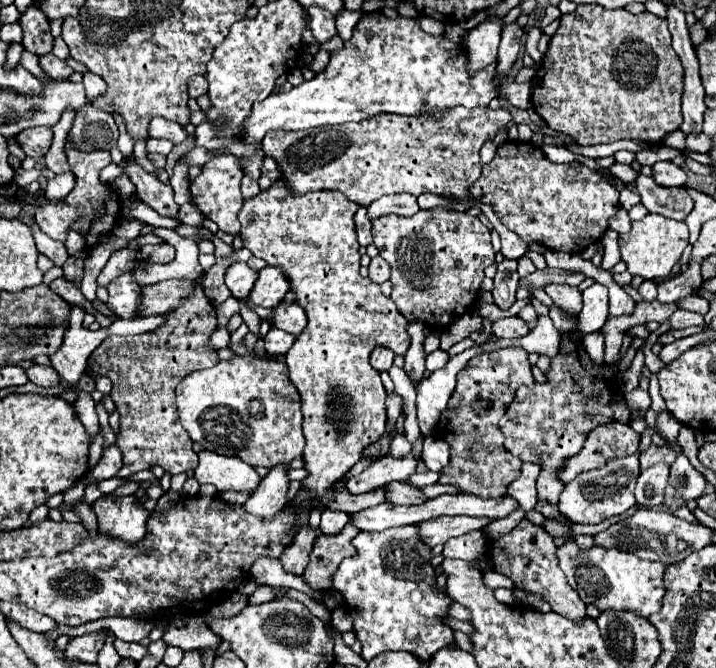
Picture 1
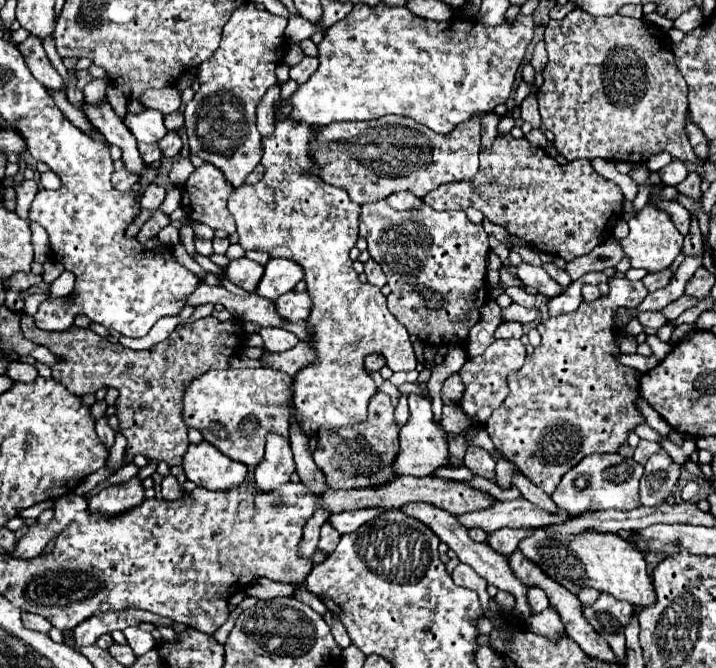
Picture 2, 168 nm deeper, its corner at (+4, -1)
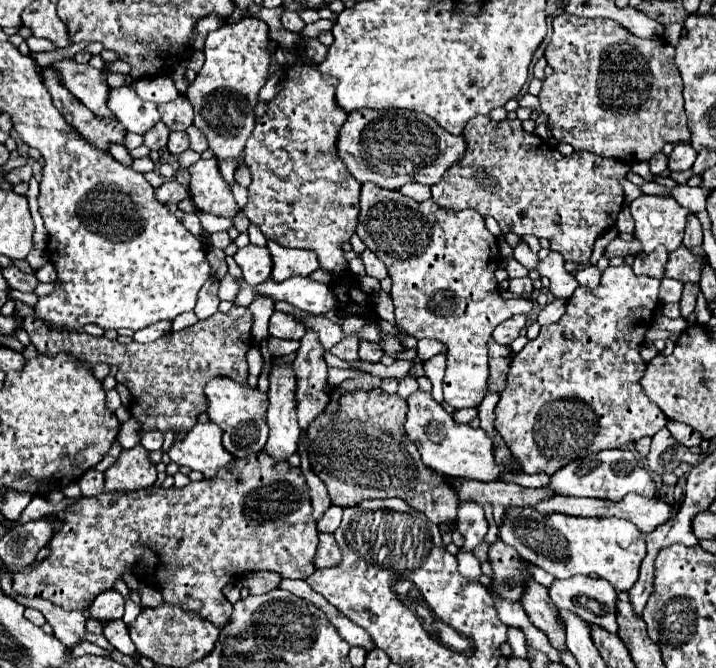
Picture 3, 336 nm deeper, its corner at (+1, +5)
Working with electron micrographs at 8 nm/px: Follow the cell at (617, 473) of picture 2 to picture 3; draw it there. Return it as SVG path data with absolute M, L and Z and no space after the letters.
M604 450L600 454L590 454L588 458L582 458L580 462L570 462L564 466L564 470L558 470L548 488L556 492L558 496L590 496L590 498L604 498L604 500L614 500L620 502L626 494L634 492L644 498L654 498L656 496L656 486L652 476L648 474L646 468L638 464L638 458L630 450Z

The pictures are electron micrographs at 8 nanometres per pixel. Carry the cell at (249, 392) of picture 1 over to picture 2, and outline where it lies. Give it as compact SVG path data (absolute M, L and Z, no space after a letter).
M229 368L229 370L211 370L205 376L199 376L191 382L191 386L185 390L183 398L183 418L189 426L199 428L203 438L209 440L215 448L219 448L225 456L245 464L247 468L255 468L265 452L265 436L269 432L277 432L281 436L289 436L289 388L291 388L291 376L273 368Z

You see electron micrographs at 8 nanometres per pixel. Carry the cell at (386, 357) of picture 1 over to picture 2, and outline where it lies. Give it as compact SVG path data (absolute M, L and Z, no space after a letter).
M369 354L367 358L365 358L365 370L367 372L377 372L377 370L381 370L385 366L385 358L381 356L381 354Z

